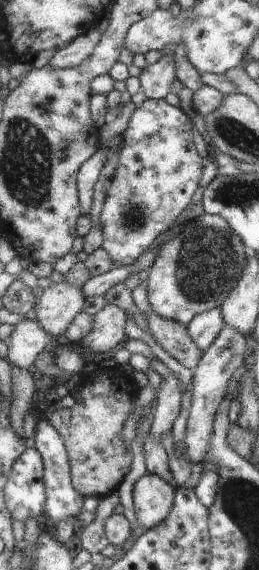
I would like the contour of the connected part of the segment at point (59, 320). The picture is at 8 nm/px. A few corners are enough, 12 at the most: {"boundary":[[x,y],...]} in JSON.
{"boundary":[[71,283],[38,296],[33,316],[52,335],[67,335],[88,297]]}

